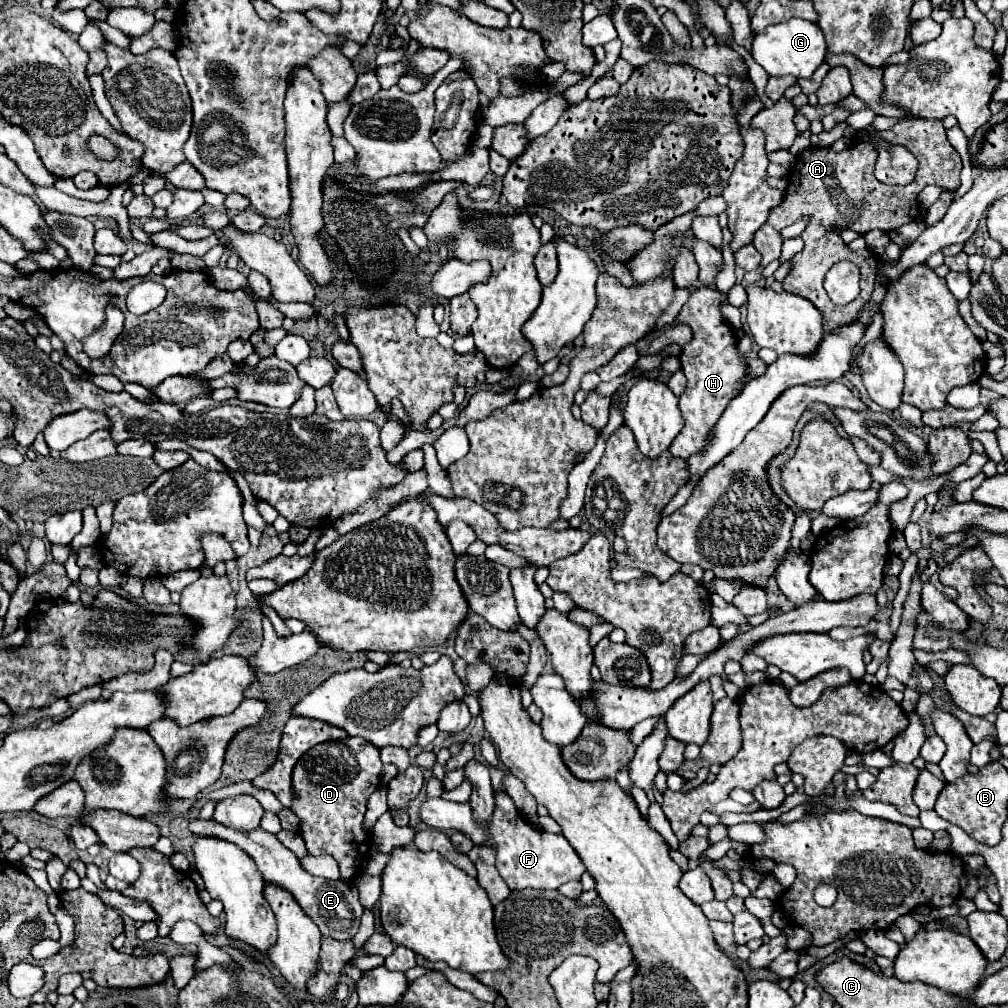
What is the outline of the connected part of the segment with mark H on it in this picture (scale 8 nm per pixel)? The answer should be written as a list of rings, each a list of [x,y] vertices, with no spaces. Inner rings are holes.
[[[699,286],[691,292],[687,304],[683,304],[677,320],[691,326],[693,340],[683,346],[681,370],[687,376],[687,390],[679,396],[679,410],[683,414],[685,426],[671,444],[669,452],[681,458],[687,458],[693,454],[693,450],[701,450],[707,442],[711,426],[719,420],[719,414],[723,412],[723,406],[739,392],[737,382],[745,376],[749,370],[753,376],[763,374],[767,364],[763,364],[755,352],[749,352],[747,356],[741,356],[737,352],[737,340],[735,332],[723,322],[723,316],[719,312],[719,304],[725,300],[725,296],[717,288]],[[749,366],[749,368],[747,368]]]

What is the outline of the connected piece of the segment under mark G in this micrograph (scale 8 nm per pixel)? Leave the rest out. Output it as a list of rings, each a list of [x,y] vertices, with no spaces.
[[[789,18],[779,24],[767,26],[763,32],[759,32],[753,40],[751,56],[757,64],[765,68],[769,76],[785,76],[791,74],[795,78],[811,78],[813,72],[823,64],[827,54],[827,42],[823,36],[823,30],[819,24],[803,20],[803,18]]]

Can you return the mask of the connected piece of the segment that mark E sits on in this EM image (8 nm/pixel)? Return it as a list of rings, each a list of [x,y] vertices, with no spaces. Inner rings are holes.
[[[191,820],[189,822],[189,830],[193,834],[209,834],[209,836],[217,836],[223,838],[227,842],[237,844],[241,850],[245,850],[257,864],[259,872],[263,874],[263,880],[267,884],[275,884],[283,890],[287,890],[303,908],[303,912],[319,926],[323,936],[335,938],[335,940],[351,940],[357,930],[359,930],[359,922],[361,922],[361,914],[363,914],[363,906],[359,902],[359,892],[357,886],[353,882],[345,882],[345,880],[327,880],[323,876],[313,876],[309,874],[299,858],[287,850],[277,838],[275,834],[269,834],[261,828],[253,830],[253,832],[239,832],[239,830],[231,830],[225,828],[221,824],[217,824],[215,820]]]

